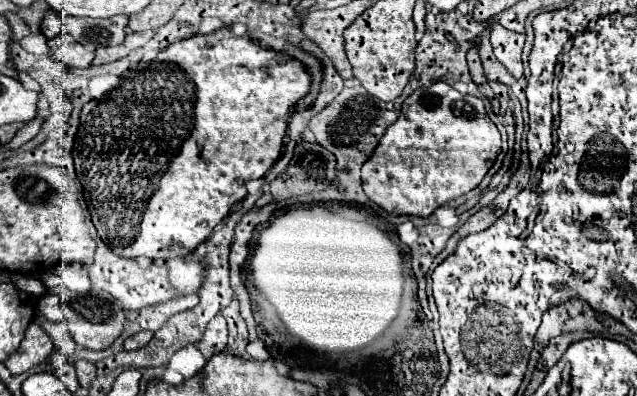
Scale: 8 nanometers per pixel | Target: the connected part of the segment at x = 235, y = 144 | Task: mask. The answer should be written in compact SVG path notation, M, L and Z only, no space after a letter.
M219 28L209 34L195 34L191 38L183 38L163 48L157 54L155 62L153 60L145 64L139 62L133 70L121 76L119 84L109 94L105 94L101 100L91 100L83 106L81 126L75 136L75 150L73 150L75 170L83 186L85 202L91 210L91 218L101 240L109 242L113 252L125 258L147 256L153 260L157 258L169 260L193 252L203 240L207 240L213 234L213 228L229 214L229 208L247 196L245 184L253 178L265 176L265 172L281 156L283 136L287 130L287 118L291 114L291 108L309 92L309 88L311 88L311 74L307 72L307 66L303 62L287 56L285 52L263 48L249 34L235 36L231 28Z

